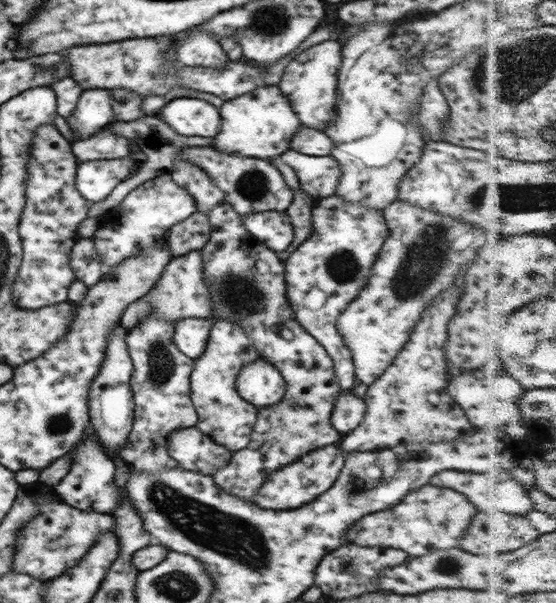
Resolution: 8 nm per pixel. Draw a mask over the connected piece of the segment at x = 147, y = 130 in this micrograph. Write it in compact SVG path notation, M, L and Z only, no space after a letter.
M157 115L148 116L144 119L132 122L114 122L110 124L111 129L119 135L125 136L130 140L134 140L138 144L138 148L146 154L146 161L142 162L136 171L123 180L120 184L114 187L114 190L100 202L91 203L89 206L88 217L90 219L99 219L104 214L108 214L115 206L118 206L124 197L131 191L134 190L139 184L156 178L157 176L163 175L166 172L170 172L174 165L174 156L182 148L182 146L188 144L188 146L199 146L208 147L209 144L215 142L215 137L206 138L203 136L182 136L177 132L174 132L168 124L164 123Z

